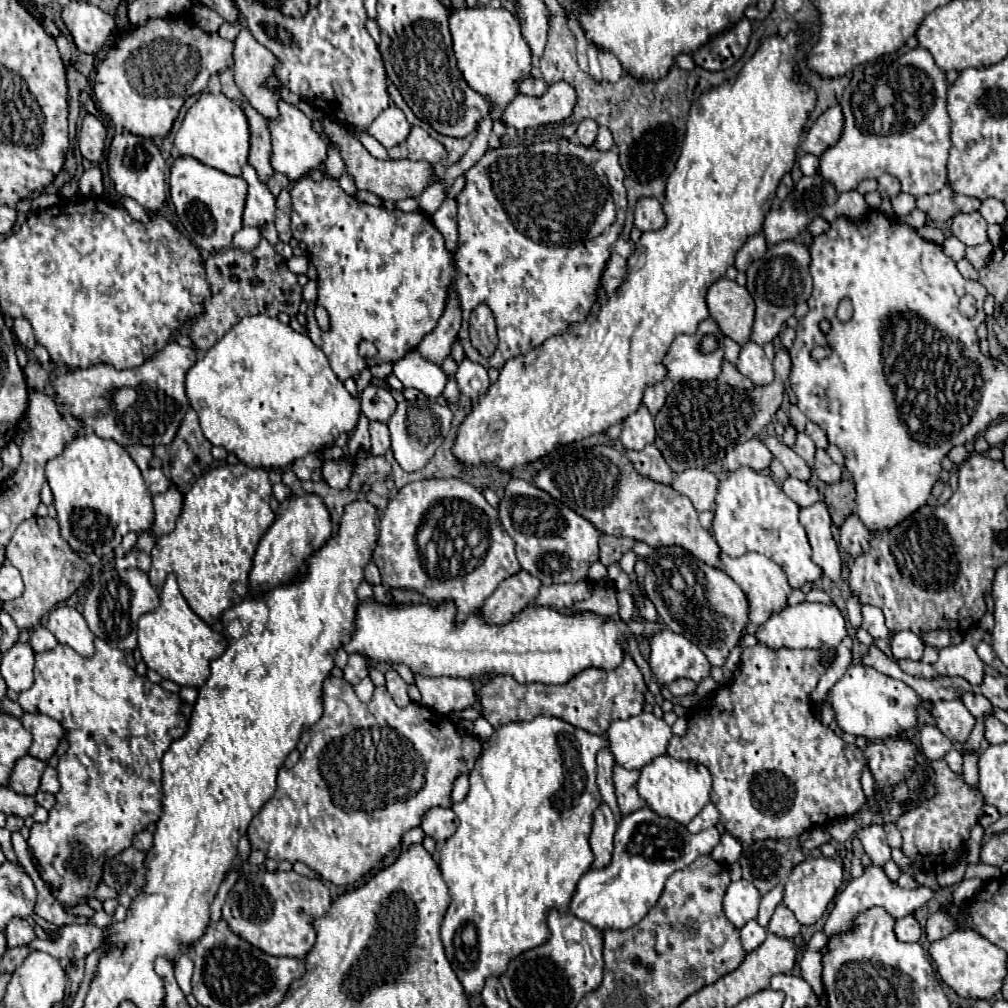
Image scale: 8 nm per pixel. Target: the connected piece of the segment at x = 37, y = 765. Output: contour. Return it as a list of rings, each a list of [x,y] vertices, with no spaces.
[[[31,755],[21,757],[13,769],[9,789],[15,793],[21,793],[21,795],[35,795],[45,767],[47,767],[47,763],[41,759],[35,759]]]

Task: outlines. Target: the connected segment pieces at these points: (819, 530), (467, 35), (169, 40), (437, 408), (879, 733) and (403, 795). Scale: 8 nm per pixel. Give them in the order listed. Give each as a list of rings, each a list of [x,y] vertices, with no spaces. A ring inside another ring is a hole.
[[[823,501],[803,507],[799,511],[799,521],[813,547],[813,561],[823,569],[823,575],[837,581],[841,575],[841,557],[837,543],[831,533],[831,517]]]
[[[463,7],[463,9],[457,9],[451,13],[449,27],[451,27],[451,35],[453,35],[457,67],[463,75],[463,79],[467,81],[467,85],[473,91],[477,91],[479,95],[483,95],[491,103],[493,111],[505,109],[509,99],[513,99],[513,95],[517,95],[519,83],[523,79],[527,79],[531,73],[531,51],[529,51],[529,45],[525,43],[525,39],[521,37],[521,27],[517,23],[517,17],[503,7]]]
[[[189,15],[165,17],[165,19],[151,17],[145,21],[145,25],[139,25],[131,31],[123,31],[123,35],[107,51],[101,65],[97,67],[93,91],[99,107],[111,117],[117,133],[122,133],[125,129],[139,137],[163,139],[171,131],[173,121],[177,119],[185,99],[207,89],[211,73],[225,71],[231,61],[233,61],[233,43],[219,37],[217,33],[203,31]]]
[[[405,401],[397,405],[397,411],[393,419],[389,421],[389,431],[391,431],[391,449],[395,459],[405,471],[417,471],[425,467],[425,463],[433,457],[435,449],[443,443],[445,435],[449,433],[453,421],[453,411],[449,405],[439,405],[437,401]]]
[[[851,665],[829,689],[825,701],[833,707],[835,721],[841,731],[867,739],[887,739],[913,729],[917,725],[917,707],[921,703],[909,685],[895,681],[867,665]]]
[[[327,677],[323,681],[323,697],[321,697],[321,701],[323,701],[323,717],[313,725],[313,741],[309,741],[305,753],[301,753],[301,757],[295,763],[295,767],[279,769],[277,791],[261,807],[261,811],[253,817],[253,821],[251,821],[249,829],[247,829],[247,835],[249,835],[249,841],[251,841],[253,849],[263,851],[267,857],[271,857],[275,861],[289,861],[289,863],[301,861],[301,863],[305,863],[307,867],[311,867],[313,871],[317,871],[321,877],[325,877],[327,881],[331,881],[335,885],[351,885],[357,879],[361,879],[373,865],[377,865],[393,847],[401,845],[403,833],[413,829],[413,827],[419,827],[421,821],[423,821],[423,815],[431,807],[445,807],[445,809],[451,807],[453,783],[455,783],[455,779],[461,773],[465,773],[465,775],[471,773],[471,769],[473,769],[473,765],[477,761],[477,755],[481,753],[481,741],[475,735],[471,737],[471,735],[463,733],[459,727],[455,727],[455,723],[451,721],[449,715],[437,713],[437,711],[433,711],[429,707],[423,707],[419,703],[409,703],[407,707],[397,707],[395,701],[391,699],[387,687],[377,687],[375,693],[373,693],[373,699],[369,703],[363,703],[355,695],[353,687],[349,683],[345,683],[343,677],[341,679]]]

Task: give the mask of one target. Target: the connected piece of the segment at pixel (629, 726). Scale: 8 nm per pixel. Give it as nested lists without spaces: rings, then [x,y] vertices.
[[[643,711],[641,715],[629,717],[625,721],[613,721],[611,727],[607,729],[607,737],[609,737],[609,749],[615,757],[615,761],[625,769],[641,771],[655,757],[667,753],[667,745],[669,745],[669,739],[673,737],[673,733],[671,733],[671,727],[663,719],[655,717],[653,713]]]

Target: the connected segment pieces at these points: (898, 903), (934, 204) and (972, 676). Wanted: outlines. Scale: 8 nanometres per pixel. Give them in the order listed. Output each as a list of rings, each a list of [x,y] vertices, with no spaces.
[[[871,863],[871,865],[863,871],[861,877],[851,879],[851,881],[847,883],[847,887],[841,891],[841,895],[839,895],[839,899],[837,899],[837,903],[835,903],[835,907],[833,907],[831,915],[829,915],[823,931],[827,933],[827,937],[833,937],[833,935],[837,935],[837,933],[841,933],[841,931],[847,931],[849,927],[853,927],[853,917],[855,917],[857,913],[873,907],[873,905],[881,905],[881,907],[885,907],[895,919],[901,919],[901,917],[909,915],[911,911],[915,911],[917,907],[925,905],[933,895],[935,895],[935,893],[933,893],[929,887],[921,887],[921,889],[901,889],[895,881],[891,881],[891,879],[885,875],[883,867]]]
[[[949,185],[943,187],[941,191],[937,193],[931,193],[931,195],[923,195],[923,197],[917,197],[917,203],[915,203],[931,221],[937,221],[937,223],[945,223],[949,219],[953,219],[955,215],[959,213],[973,213],[979,209],[981,201],[975,199],[975,197],[967,197],[967,195],[961,195],[961,193],[955,193]]]
[[[965,639],[959,645],[949,645],[941,649],[935,669],[939,675],[965,677],[971,685],[979,685],[983,681],[985,663],[975,653],[975,645]]]

